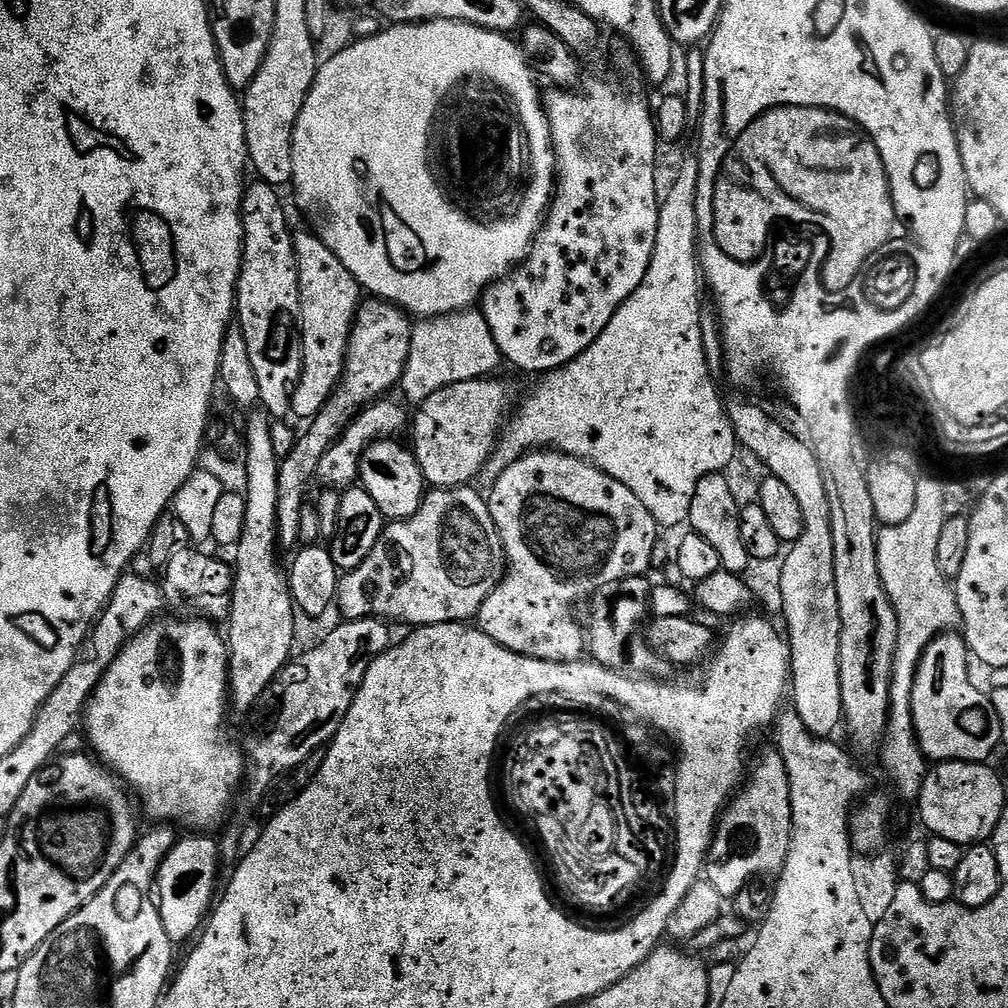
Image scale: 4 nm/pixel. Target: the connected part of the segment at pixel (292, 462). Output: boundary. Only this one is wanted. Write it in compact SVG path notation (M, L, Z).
M368 298L361 303L356 312L356 321L352 323L352 333L344 359L344 376L340 379L340 385L326 402L326 406L322 406L319 414L312 417L305 427L309 428L301 434L300 441L285 456L283 453L279 461L276 526L281 549L297 547L296 535L300 532L300 507L304 504L304 491L308 488L308 479L317 475L322 454L330 450L332 443L347 430L359 412L363 412L369 404L375 404L377 400L387 397L391 393L388 391L399 385L403 371L406 370L413 325L409 313L389 301Z

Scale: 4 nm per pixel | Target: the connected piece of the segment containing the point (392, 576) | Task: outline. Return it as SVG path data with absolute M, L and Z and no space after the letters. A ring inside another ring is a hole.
M461 486L458 488L437 488L429 491L427 495L425 495L422 503L418 506L418 510L414 515L410 518L406 518L405 520L391 521L378 538L378 542L374 546L374 550L370 550L370 554L364 559L364 561L361 562L358 567L343 573L340 582L340 590L336 594L336 604L338 605L338 609L340 608L340 612L342 614L341 617L343 617L344 620L383 620L385 622L401 620L402 623L408 624L407 626L423 626L425 624L459 624L476 618L479 614L479 608L483 604L480 598L478 598L478 594L472 594L472 598L470 598L470 594L464 594L464 592L462 592L462 594L458 594L458 586L468 586L468 584L472 582L472 576L470 576L470 574L474 572L474 566L478 568L478 562L482 562L482 560L476 560L476 556L468 556L468 560L464 562L464 564L466 564L466 568L462 566L462 568L460 568L460 572L458 572L458 574L454 574L454 572L452 572L452 560L450 560L448 556L454 552L456 556L460 556L460 558L462 558L462 556L468 552L468 548L480 548L480 552L482 552L482 544L488 544L488 548L490 548L488 552L492 554L492 544L494 544L496 548L503 548L503 544L500 541L496 524L492 521L492 515L488 509L487 499L485 499L483 495L479 496L474 489L475 487L472 486ZM452 510L456 510L456 516L464 516L464 520L460 520L460 524L468 524L468 522L472 522L472 524L474 524L474 528L478 528L478 530L472 530L472 528L470 528L470 530L460 530L458 542L460 542L460 540L464 540L464 542L458 546L458 550L456 550L456 548L452 550L452 546L448 546L448 550L446 550L446 534L448 534L448 528L452 528L452 524L454 524L454 520L452 520Z

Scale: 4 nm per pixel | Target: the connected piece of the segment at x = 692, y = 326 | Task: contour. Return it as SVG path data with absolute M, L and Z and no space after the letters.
M688 154L688 157L681 159L679 161L679 168L678 168L678 176L675 179L675 185L671 188L671 193L667 197L666 202L662 202L660 204L660 213L658 214L658 238L654 242L654 254L650 258L650 266L646 270L646 278L642 278L642 282L638 286L638 290L634 290L634 294L630 294L630 298L626 298L626 302L624 305L621 306L620 309L614 314L614 318L610 318L610 322L607 324L606 327L602 330L602 334L593 342L589 348L582 353L581 356L578 358L574 358L569 362L569 364L564 364L561 368L557 368L555 372L547 373L543 377L544 380L541 382L540 385L537 386L536 389L533 390L532 393L529 394L528 397L525 398L524 401L520 404L520 409L516 412L516 417L513 418L512 421L509 419L507 423L503 425L502 431L497 439L495 449L492 453L492 456L488 460L487 464L484 465L484 471L482 473L483 479L488 479L488 482L495 482L503 474L504 471L506 471L512 463L514 463L516 460L521 460L523 456L528 455L529 452L534 452L537 450L551 450L553 452L561 452L562 454L566 454L567 456L573 456L574 458L578 460L584 460L587 464L592 464L597 468L598 470L602 470L605 472L606 475L608 475L610 478L614 478L618 482L622 482L622 486L626 486L629 488L630 491L632 491L634 494L638 494L638 502L642 502L642 506L646 506L646 510L650 510L650 514L653 518L655 518L657 525L661 529L664 528L676 528L681 523L682 525L687 521L688 519L688 511L690 510L690 502L694 498L694 490L698 490L698 482L702 478L706 478L710 474L714 474L715 472L723 473L724 469L726 468L727 464L731 462L733 458L735 458L736 454L738 453L738 443L736 440L735 432L732 429L732 424L728 420L728 413L726 411L726 404L725 401L720 401L720 392L718 389L716 389L717 382L714 379L714 375L712 372L707 368L707 360L706 360L706 354L703 352L703 342L702 342L702 329L699 326L699 316L700 316L700 310L702 307L702 301L700 301L700 288L702 292L702 273L700 270L700 266L698 263L698 233L697 233L697 226L698 226L698 214L696 210L696 198L698 196L698 158L695 154Z

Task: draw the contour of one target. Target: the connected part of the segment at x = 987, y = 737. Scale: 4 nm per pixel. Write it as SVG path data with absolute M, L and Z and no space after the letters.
M945 632L930 642L922 654L914 678L912 717L920 749L932 762L961 760L971 764L991 761L992 751L1002 744L1000 719L992 705L991 695L972 684L968 673L970 653L963 635Z

